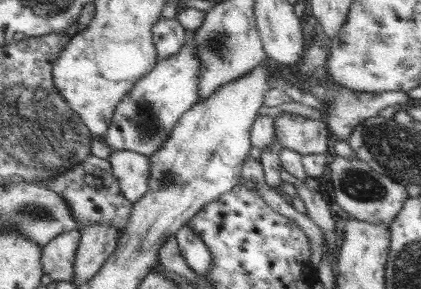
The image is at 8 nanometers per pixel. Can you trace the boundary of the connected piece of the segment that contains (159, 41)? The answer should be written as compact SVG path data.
M161 17L153 25L153 38L160 58L169 58L180 53L186 41L187 29L177 18Z

